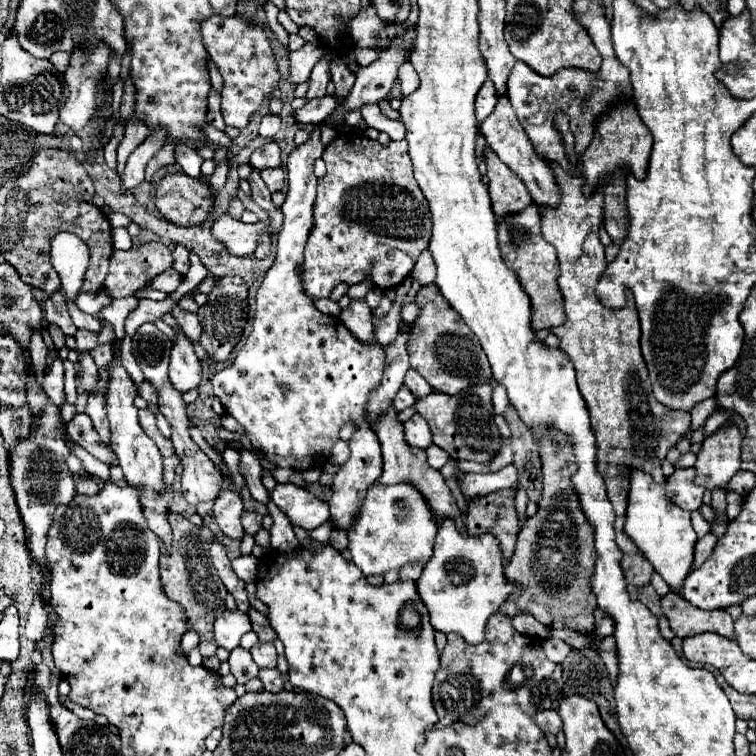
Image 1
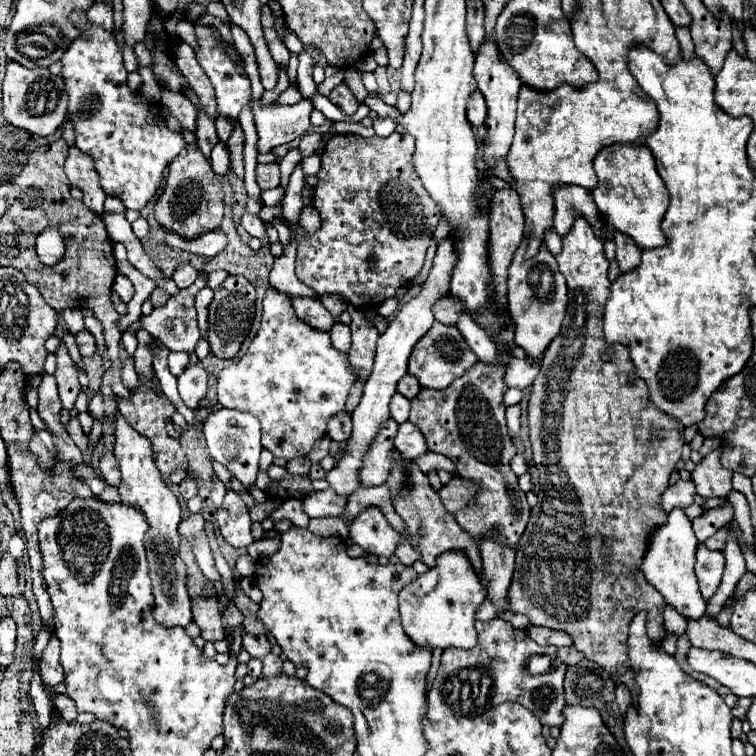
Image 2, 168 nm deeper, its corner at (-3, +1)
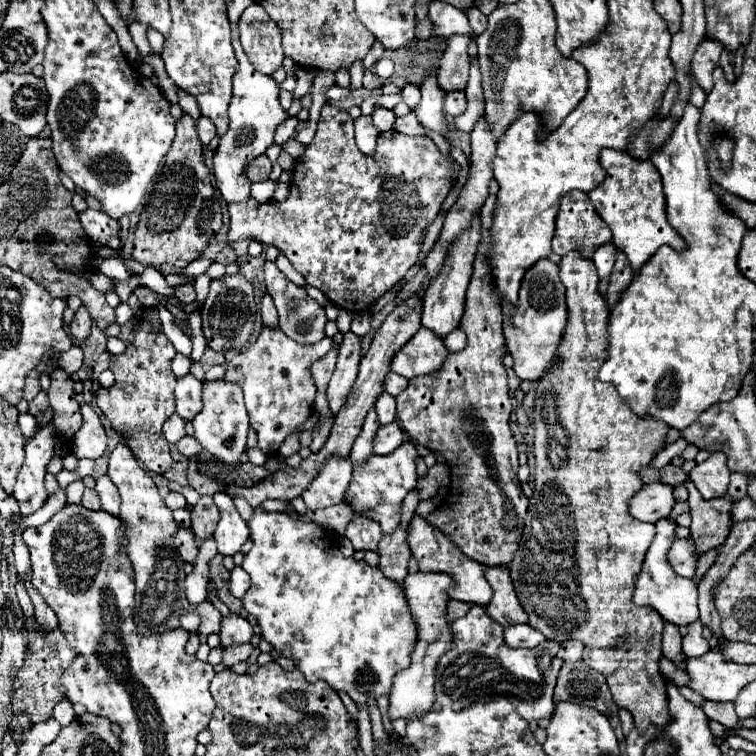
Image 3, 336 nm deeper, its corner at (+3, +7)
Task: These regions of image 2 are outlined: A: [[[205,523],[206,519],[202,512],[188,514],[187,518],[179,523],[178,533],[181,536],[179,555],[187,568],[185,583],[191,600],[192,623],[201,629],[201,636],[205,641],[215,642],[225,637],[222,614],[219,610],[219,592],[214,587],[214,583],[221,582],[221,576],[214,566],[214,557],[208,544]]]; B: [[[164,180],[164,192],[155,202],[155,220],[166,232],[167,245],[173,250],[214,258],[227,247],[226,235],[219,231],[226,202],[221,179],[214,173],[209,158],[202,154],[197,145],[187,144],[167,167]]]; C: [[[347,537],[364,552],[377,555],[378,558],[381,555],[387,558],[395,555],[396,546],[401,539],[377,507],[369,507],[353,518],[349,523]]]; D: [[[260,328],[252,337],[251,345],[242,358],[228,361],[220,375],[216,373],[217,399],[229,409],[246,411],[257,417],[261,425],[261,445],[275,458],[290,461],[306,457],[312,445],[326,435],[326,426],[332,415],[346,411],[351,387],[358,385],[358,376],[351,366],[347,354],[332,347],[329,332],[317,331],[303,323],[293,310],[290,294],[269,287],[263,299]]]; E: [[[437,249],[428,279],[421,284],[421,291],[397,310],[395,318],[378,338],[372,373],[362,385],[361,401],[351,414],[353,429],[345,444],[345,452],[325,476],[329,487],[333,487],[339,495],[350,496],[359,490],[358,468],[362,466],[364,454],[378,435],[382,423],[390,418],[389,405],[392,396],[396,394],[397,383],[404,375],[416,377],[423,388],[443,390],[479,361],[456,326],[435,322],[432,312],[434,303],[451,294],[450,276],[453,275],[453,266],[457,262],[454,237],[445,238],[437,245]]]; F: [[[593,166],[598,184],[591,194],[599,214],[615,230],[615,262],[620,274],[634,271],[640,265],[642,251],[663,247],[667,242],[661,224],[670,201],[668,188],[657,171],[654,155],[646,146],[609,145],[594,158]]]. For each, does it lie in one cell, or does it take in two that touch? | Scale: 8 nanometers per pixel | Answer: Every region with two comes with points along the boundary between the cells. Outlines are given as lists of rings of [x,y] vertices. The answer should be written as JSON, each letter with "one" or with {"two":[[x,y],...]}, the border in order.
{"A":{"two":[[181,537],[191,546],[196,566],[213,583]]},"B":{"two":[[218,230],[214,229],[190,239],[169,230],[165,231]]},"C":"one","D":"one","E":{"two":[[434,321],[431,327],[413,345],[407,360],[407,373]]},"F":{"two":[[615,231],[619,230],[627,234],[642,250]]}}

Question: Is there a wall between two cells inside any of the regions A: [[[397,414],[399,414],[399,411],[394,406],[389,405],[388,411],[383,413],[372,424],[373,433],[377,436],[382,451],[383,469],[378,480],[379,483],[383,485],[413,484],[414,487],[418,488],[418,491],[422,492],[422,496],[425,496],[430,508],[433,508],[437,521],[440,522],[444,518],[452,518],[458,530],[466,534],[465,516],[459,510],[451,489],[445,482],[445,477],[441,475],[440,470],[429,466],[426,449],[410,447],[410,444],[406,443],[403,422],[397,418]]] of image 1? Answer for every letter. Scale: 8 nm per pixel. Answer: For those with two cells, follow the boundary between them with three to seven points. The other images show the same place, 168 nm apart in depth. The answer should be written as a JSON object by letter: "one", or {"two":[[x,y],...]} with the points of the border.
{"A":"one"}

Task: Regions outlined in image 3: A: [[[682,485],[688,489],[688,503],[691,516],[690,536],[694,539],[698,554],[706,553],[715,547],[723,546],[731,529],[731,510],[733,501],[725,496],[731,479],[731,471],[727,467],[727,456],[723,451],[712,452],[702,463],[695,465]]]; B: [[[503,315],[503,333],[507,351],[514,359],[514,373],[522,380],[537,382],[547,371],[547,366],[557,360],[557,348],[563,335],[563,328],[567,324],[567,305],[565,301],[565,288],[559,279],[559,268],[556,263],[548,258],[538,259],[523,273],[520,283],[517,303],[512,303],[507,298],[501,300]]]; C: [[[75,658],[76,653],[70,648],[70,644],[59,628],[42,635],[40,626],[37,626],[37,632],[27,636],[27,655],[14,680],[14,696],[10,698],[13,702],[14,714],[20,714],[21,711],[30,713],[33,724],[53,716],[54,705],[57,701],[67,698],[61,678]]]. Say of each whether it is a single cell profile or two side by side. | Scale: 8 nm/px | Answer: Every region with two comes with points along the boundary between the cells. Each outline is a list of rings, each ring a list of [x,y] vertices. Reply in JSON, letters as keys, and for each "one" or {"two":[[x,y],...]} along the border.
{"A":{"two":[[689,479],[698,492],[706,499],[724,496]]},"B":"one","C":"one"}

